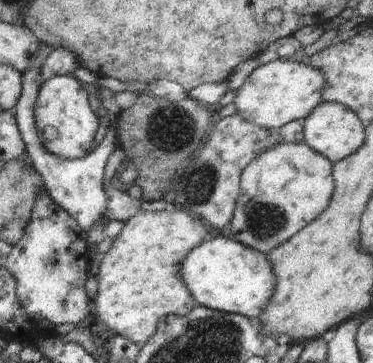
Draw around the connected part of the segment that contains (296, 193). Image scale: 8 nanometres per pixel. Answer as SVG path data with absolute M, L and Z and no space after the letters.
M283 143L263 152L247 165L240 176L240 195L228 225L233 240L267 256L294 234L313 222L328 206L334 191L332 162L305 143Z

